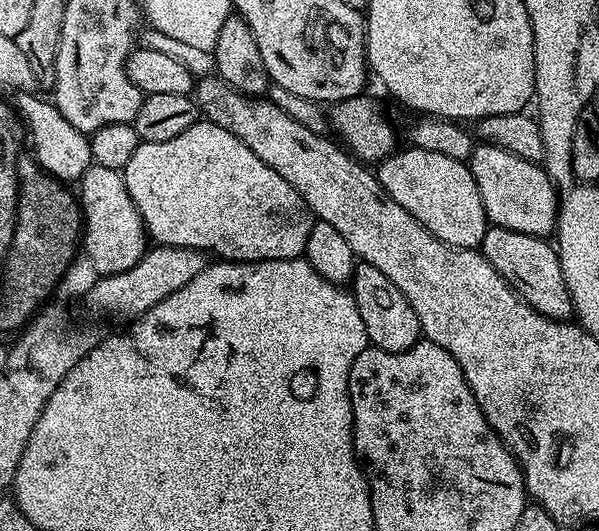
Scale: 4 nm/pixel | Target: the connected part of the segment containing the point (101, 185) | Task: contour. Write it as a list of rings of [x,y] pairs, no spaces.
[[[93,164],[86,170],[86,174],[78,181],[78,199],[82,205],[82,248],[88,251],[88,260],[97,268],[100,276],[113,276],[122,270],[130,270],[146,251],[146,229],[144,219],[140,217],[139,210],[130,194],[126,190],[126,182],[120,172],[110,170],[106,166]]]

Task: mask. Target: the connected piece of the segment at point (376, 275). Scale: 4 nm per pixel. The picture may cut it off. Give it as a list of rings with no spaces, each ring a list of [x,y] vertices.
[[[363,262],[357,263],[350,281],[350,291],[356,300],[356,315],[362,318],[371,347],[387,352],[405,352],[421,340],[420,323],[418,314],[414,314],[414,306],[406,302],[406,294],[402,294],[402,290],[398,290],[398,286],[382,274],[382,270]]]

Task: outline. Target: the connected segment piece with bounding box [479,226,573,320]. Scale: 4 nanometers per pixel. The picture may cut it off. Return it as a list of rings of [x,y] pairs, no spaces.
[[[489,226],[479,251],[484,253],[486,262],[490,262],[490,266],[494,266],[502,278],[506,278],[508,285],[519,294],[521,300],[538,310],[538,314],[551,320],[568,320],[573,315],[570,290],[563,278],[557,249],[548,243],[543,236],[518,234],[518,230]]]

